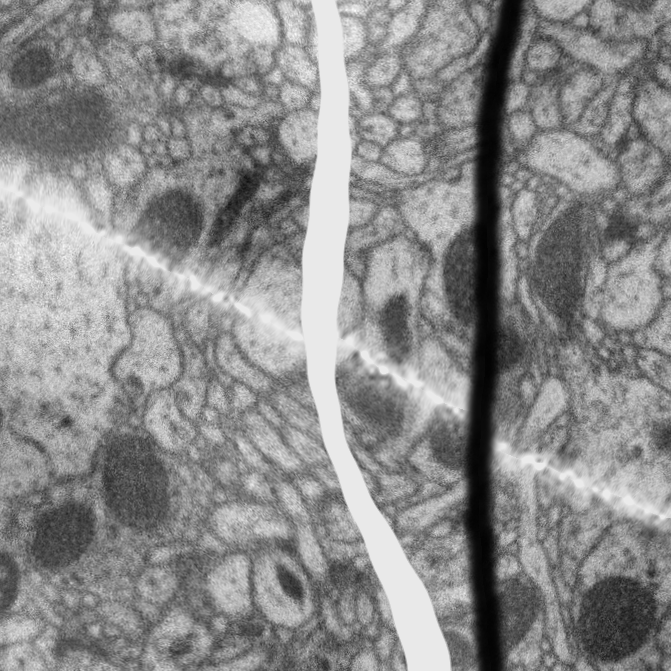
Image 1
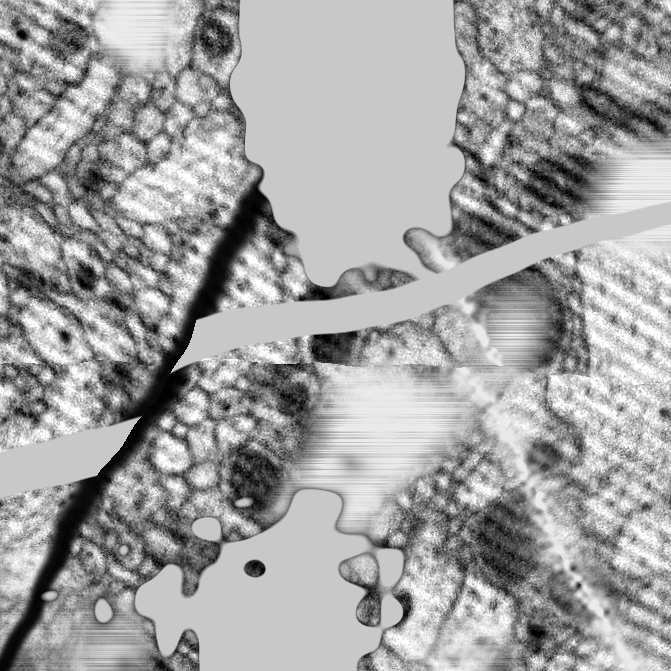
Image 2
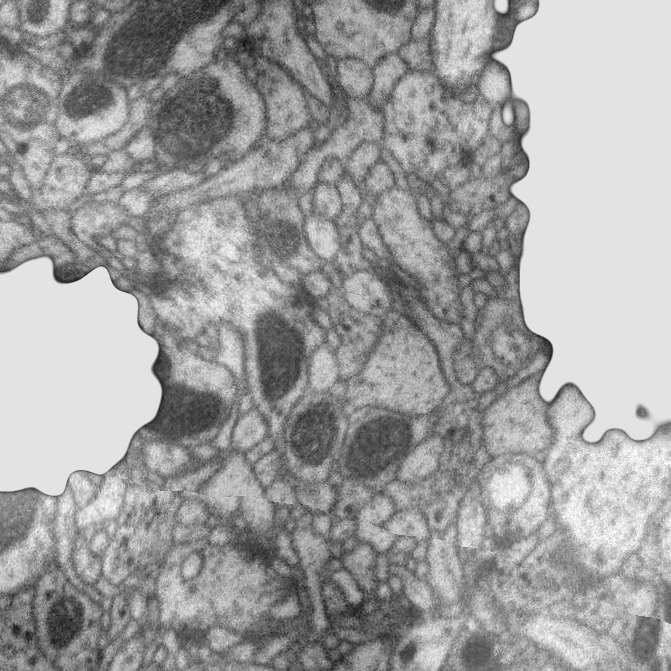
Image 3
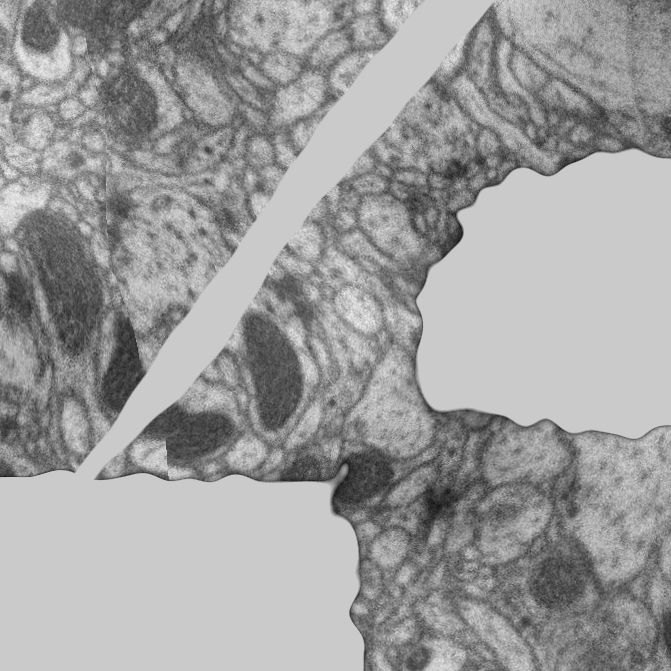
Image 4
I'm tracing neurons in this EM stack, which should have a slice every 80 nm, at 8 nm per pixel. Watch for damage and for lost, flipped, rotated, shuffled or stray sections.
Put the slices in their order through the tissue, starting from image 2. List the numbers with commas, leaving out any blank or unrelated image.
2, 1, 4, 3

